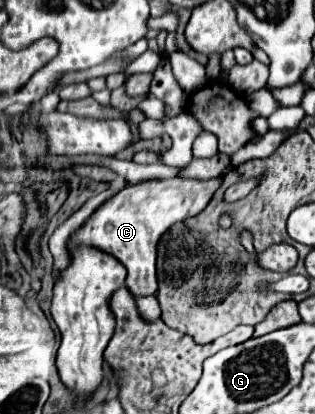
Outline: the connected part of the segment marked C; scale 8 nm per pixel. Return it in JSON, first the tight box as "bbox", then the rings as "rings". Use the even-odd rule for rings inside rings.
{"bbox":[68,180,218,296],"rings":[[[146,180],[134,186],[126,186],[116,196],[108,198],[70,238],[68,248],[74,252],[80,246],[98,248],[124,264],[128,270],[126,288],[132,296],[154,296],[158,290],[156,280],[156,244],[160,236],[176,222],[200,214],[218,190],[218,180]]]}

